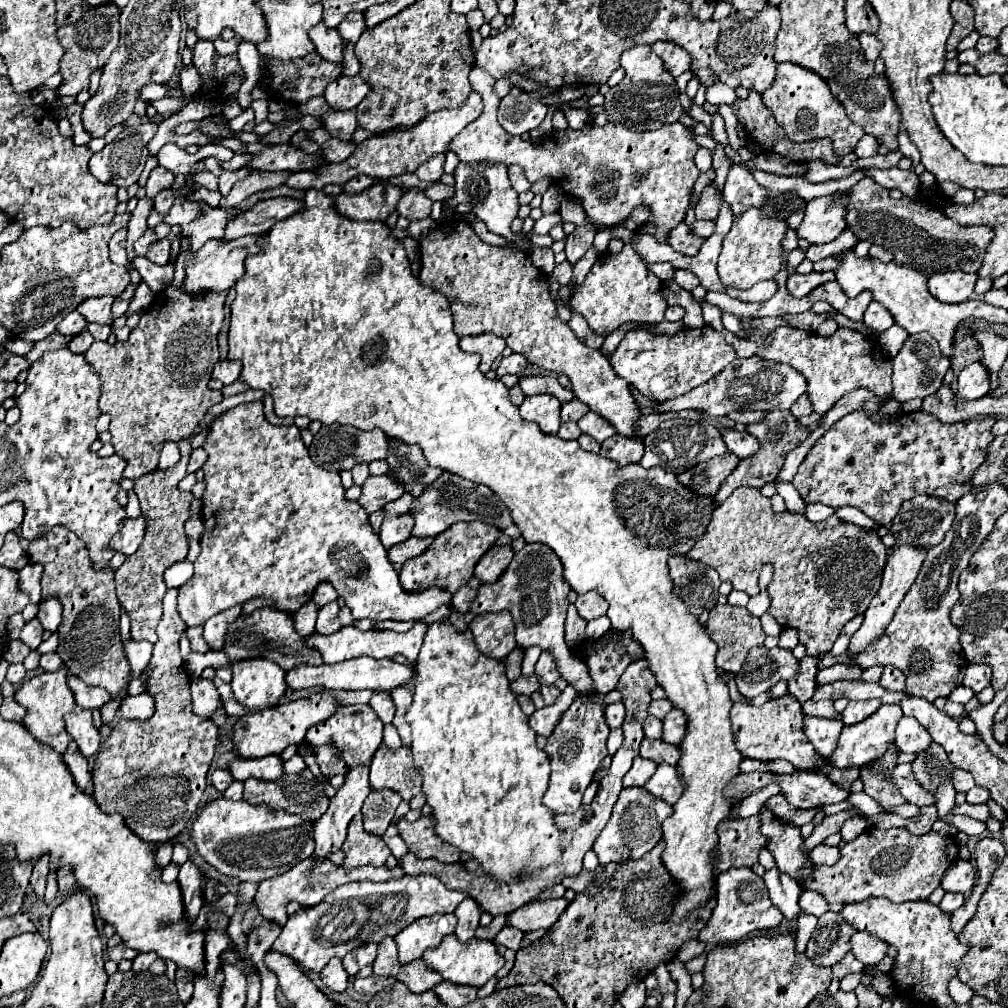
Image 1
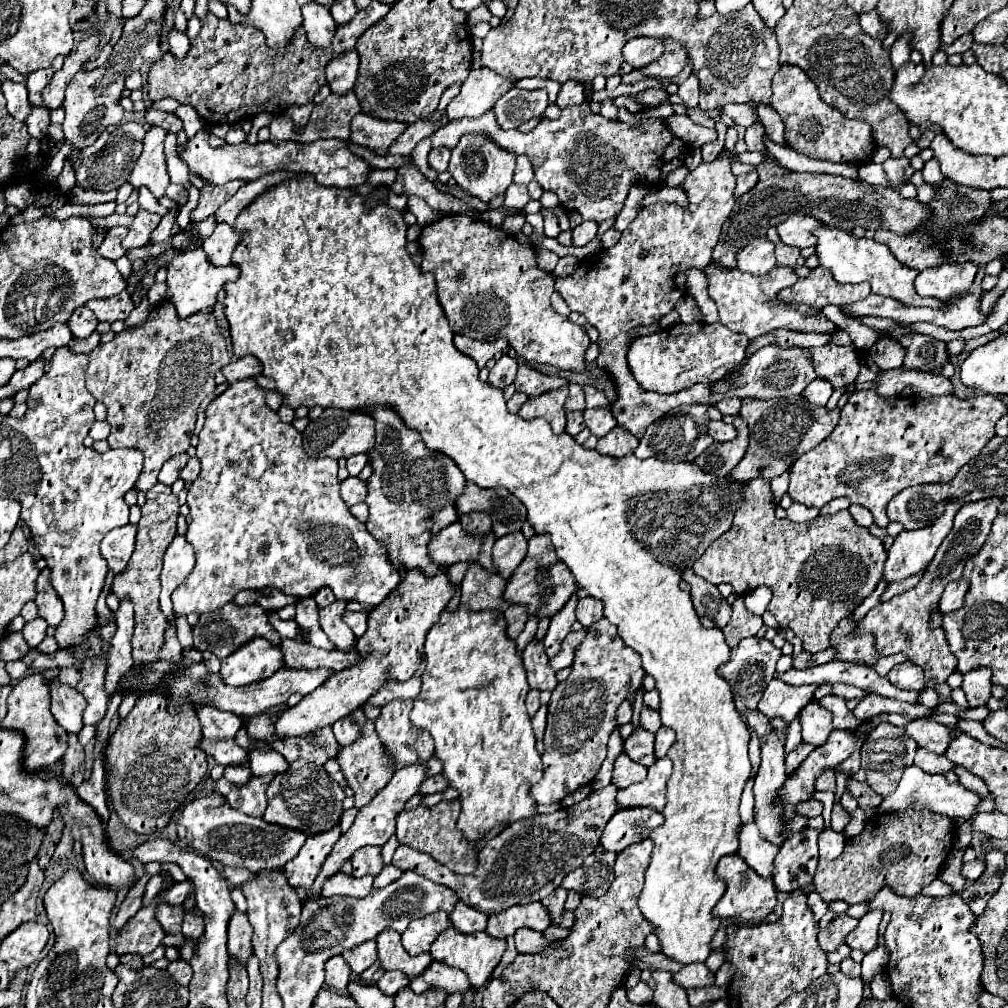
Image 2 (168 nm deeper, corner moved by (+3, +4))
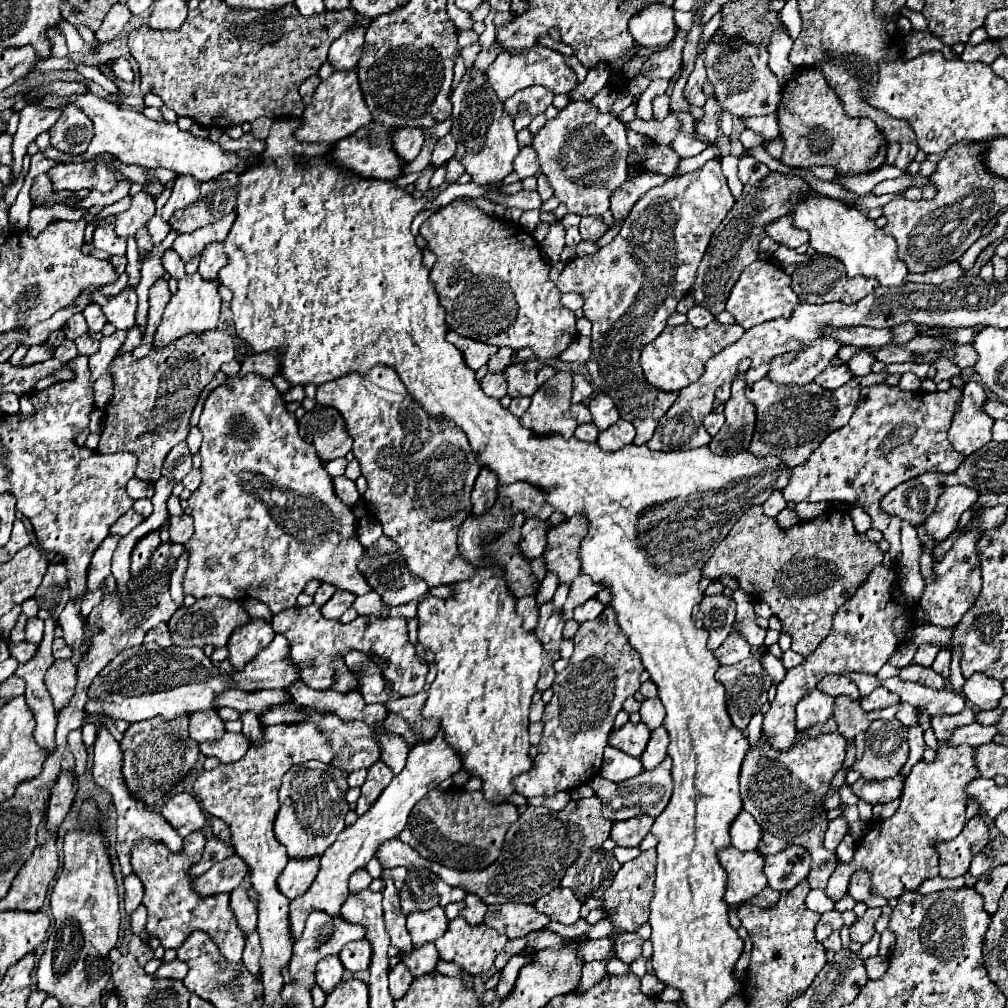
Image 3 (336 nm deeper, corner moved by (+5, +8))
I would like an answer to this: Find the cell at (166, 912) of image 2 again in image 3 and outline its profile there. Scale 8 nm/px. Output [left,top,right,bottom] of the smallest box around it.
[131,831,245,963]

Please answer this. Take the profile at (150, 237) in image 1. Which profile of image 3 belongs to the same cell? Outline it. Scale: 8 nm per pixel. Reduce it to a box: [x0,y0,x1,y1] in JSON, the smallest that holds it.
[115,191,155,237]

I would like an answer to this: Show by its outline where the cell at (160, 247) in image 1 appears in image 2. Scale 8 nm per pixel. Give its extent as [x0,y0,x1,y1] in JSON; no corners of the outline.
[149,211,175,245]

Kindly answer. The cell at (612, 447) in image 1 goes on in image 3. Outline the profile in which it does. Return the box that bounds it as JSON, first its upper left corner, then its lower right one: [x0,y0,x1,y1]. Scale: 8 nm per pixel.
[597,419,635,451]

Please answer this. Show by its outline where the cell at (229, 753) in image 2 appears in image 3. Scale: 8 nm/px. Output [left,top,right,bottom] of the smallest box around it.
[189,709,225,743]

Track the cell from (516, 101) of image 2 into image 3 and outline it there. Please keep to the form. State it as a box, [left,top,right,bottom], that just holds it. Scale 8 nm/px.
[505,87,553,131]

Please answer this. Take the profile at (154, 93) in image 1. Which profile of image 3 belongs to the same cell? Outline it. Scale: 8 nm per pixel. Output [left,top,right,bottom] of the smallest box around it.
[109,57,133,81]

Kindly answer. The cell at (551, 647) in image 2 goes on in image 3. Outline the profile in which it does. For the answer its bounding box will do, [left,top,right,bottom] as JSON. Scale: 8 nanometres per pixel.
[563,573,605,621]

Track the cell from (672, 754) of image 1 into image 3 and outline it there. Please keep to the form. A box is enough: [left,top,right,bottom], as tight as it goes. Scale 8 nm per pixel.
[609,723,651,757]

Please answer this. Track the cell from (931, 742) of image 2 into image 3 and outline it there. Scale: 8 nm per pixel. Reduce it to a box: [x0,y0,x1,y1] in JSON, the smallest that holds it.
[951,723,999,747]

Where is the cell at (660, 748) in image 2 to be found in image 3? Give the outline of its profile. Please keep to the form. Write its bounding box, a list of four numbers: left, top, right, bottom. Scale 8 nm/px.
[639,727,669,771]

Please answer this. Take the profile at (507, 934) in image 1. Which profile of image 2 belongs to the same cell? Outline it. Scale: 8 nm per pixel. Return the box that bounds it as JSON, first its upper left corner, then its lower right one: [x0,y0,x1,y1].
[513,929,553,953]

